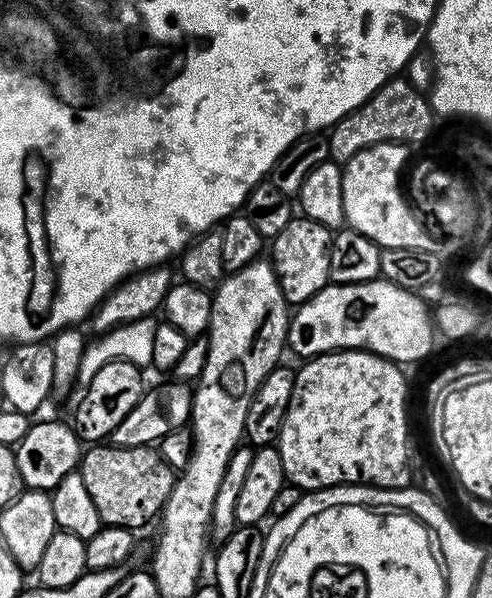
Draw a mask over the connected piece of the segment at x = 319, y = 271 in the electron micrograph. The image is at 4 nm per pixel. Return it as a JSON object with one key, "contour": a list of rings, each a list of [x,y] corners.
{"contour":[[[297,216],[289,225],[282,227],[278,236],[271,238],[272,257],[270,264],[276,272],[276,281],[284,292],[284,300],[299,307],[330,281],[328,259],[334,237],[325,225],[308,217]]]}

